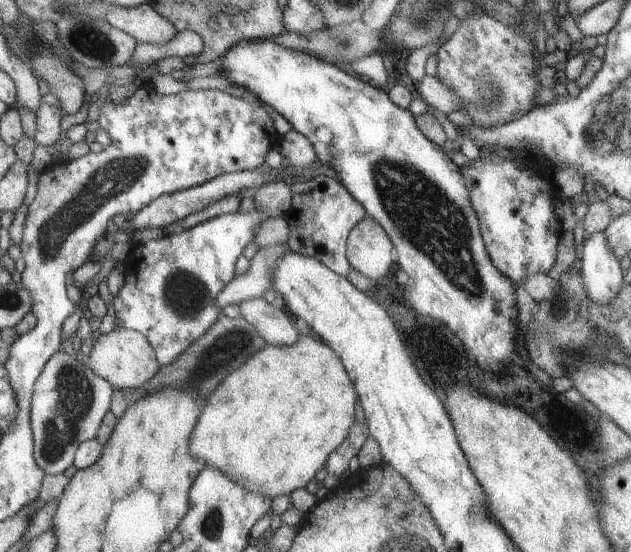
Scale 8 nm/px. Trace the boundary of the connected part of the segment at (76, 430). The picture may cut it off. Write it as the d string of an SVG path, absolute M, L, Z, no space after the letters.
M60 350L38 380L33 397L35 456L50 474L58 475L75 465L77 453L85 441L98 438L105 416L110 412L114 387L77 356Z

